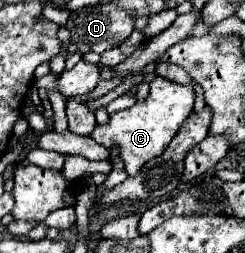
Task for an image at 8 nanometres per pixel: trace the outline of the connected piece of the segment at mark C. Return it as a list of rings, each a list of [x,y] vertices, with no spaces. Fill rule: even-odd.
[[[155,77],[151,81],[151,91],[145,101],[137,101],[129,109],[111,113],[107,125],[95,125],[91,139],[107,147],[109,151],[117,147],[125,173],[133,177],[149,159],[163,153],[167,143],[173,139],[175,131],[179,131],[179,125],[183,123],[183,119],[191,115],[193,101],[195,101],[195,91],[191,85],[179,85],[163,77]]]

